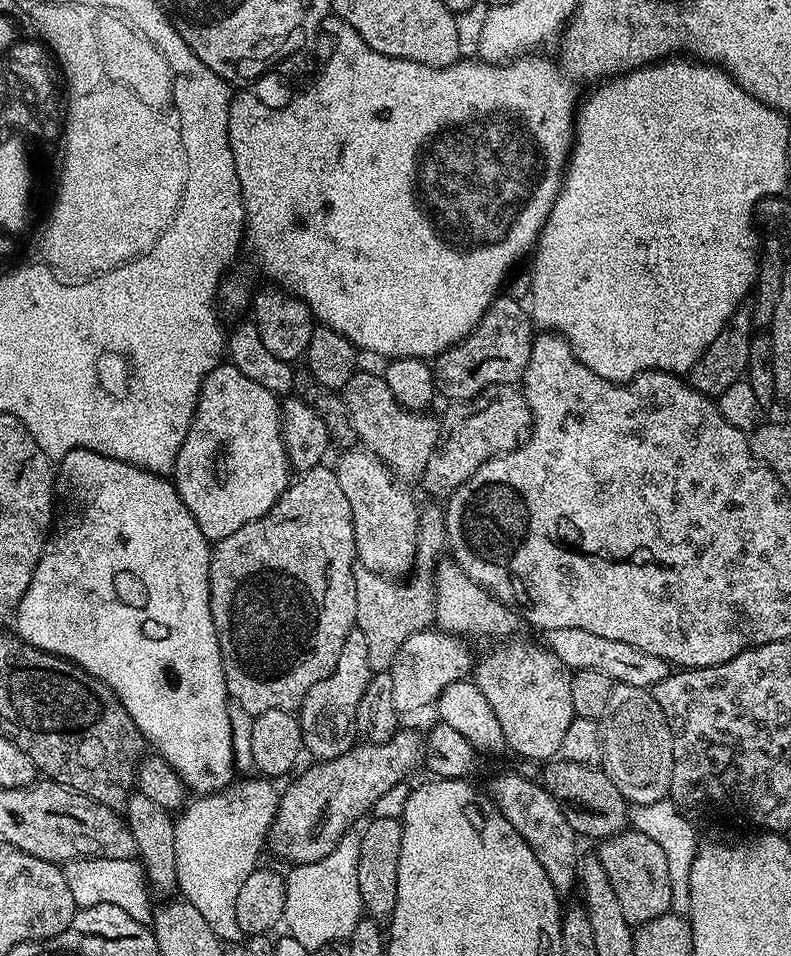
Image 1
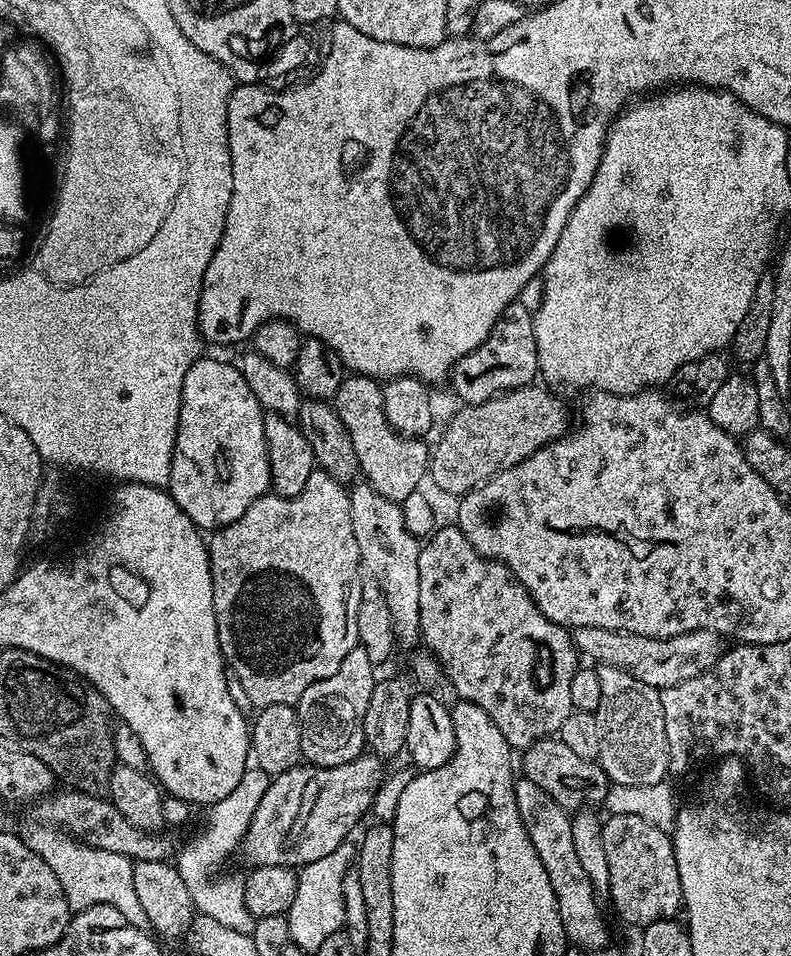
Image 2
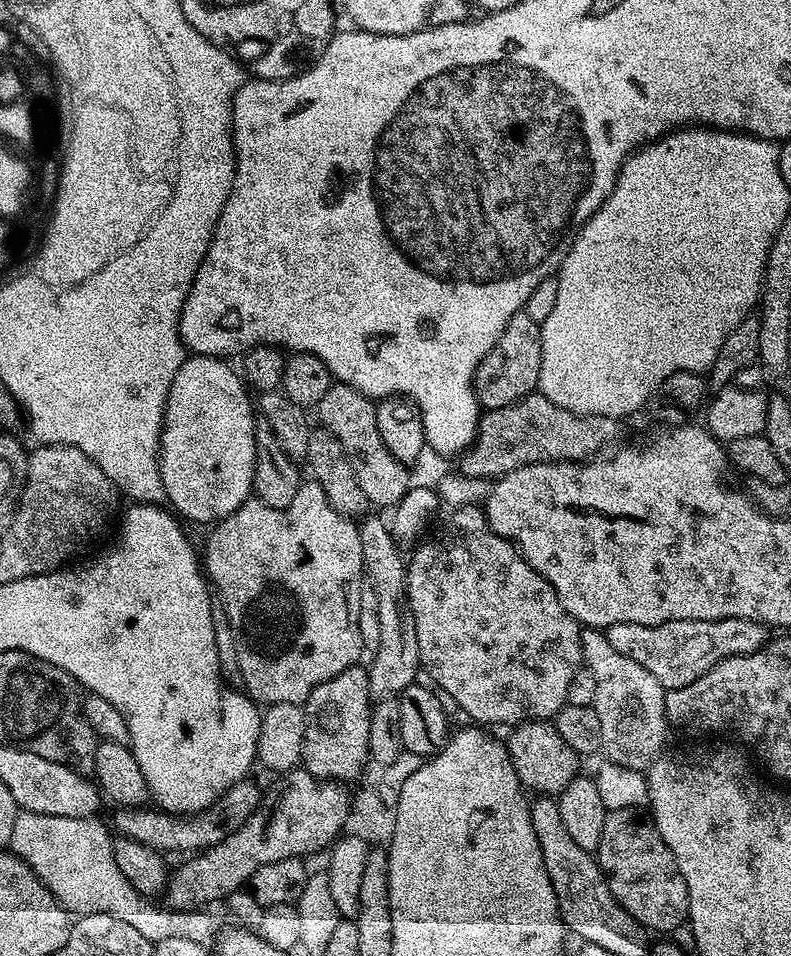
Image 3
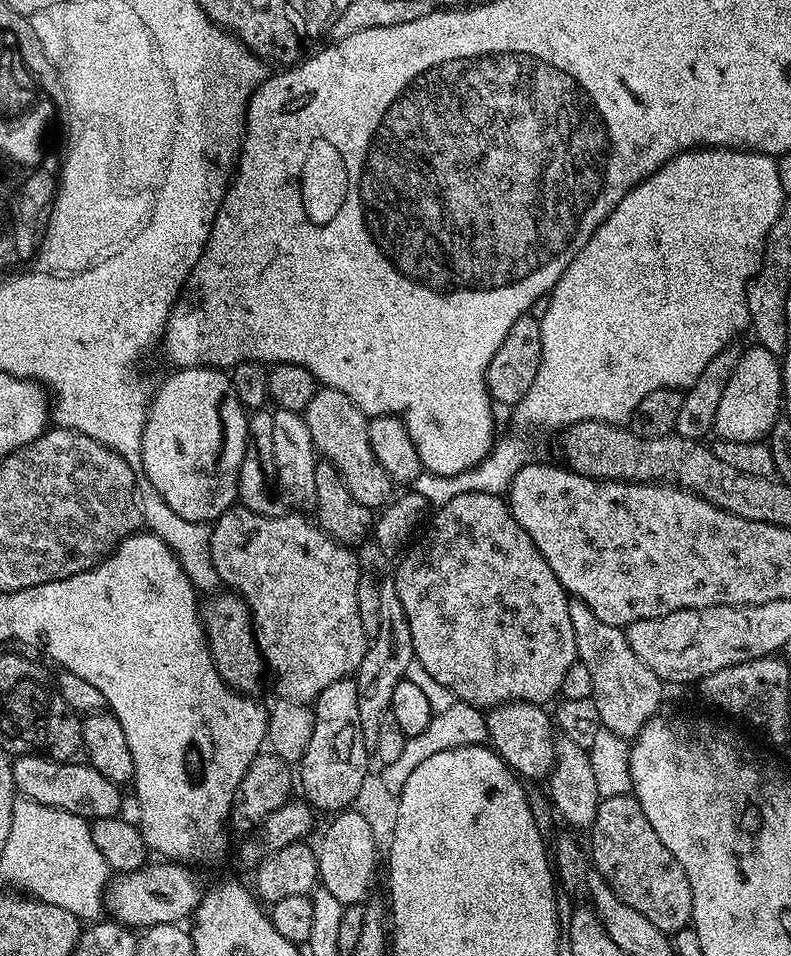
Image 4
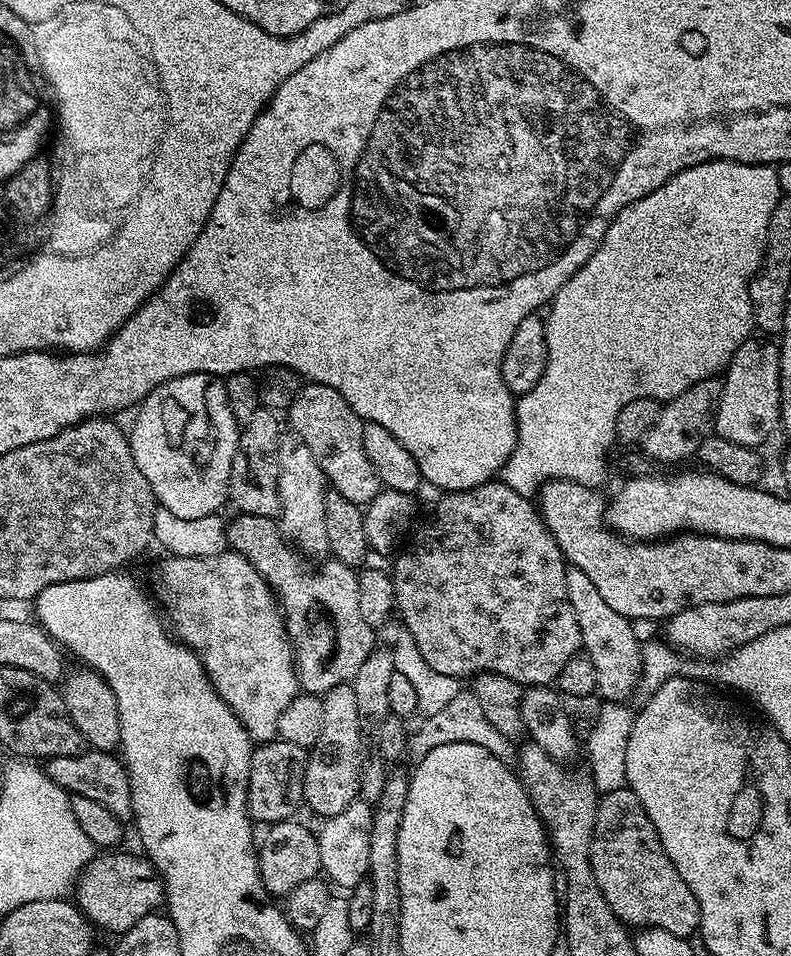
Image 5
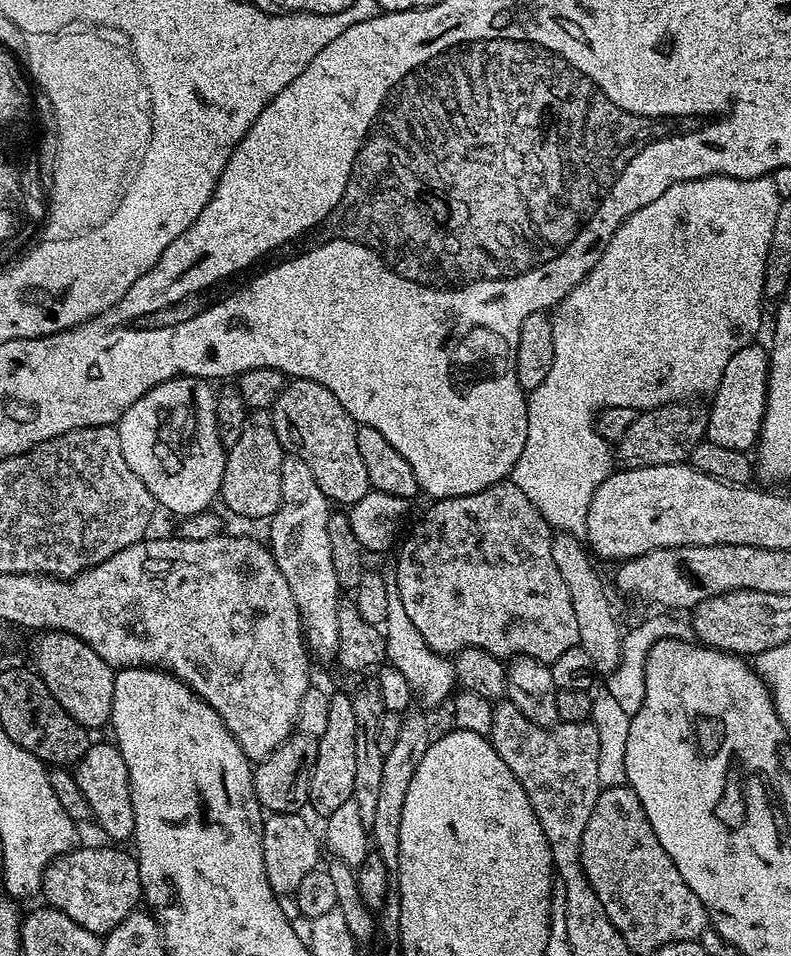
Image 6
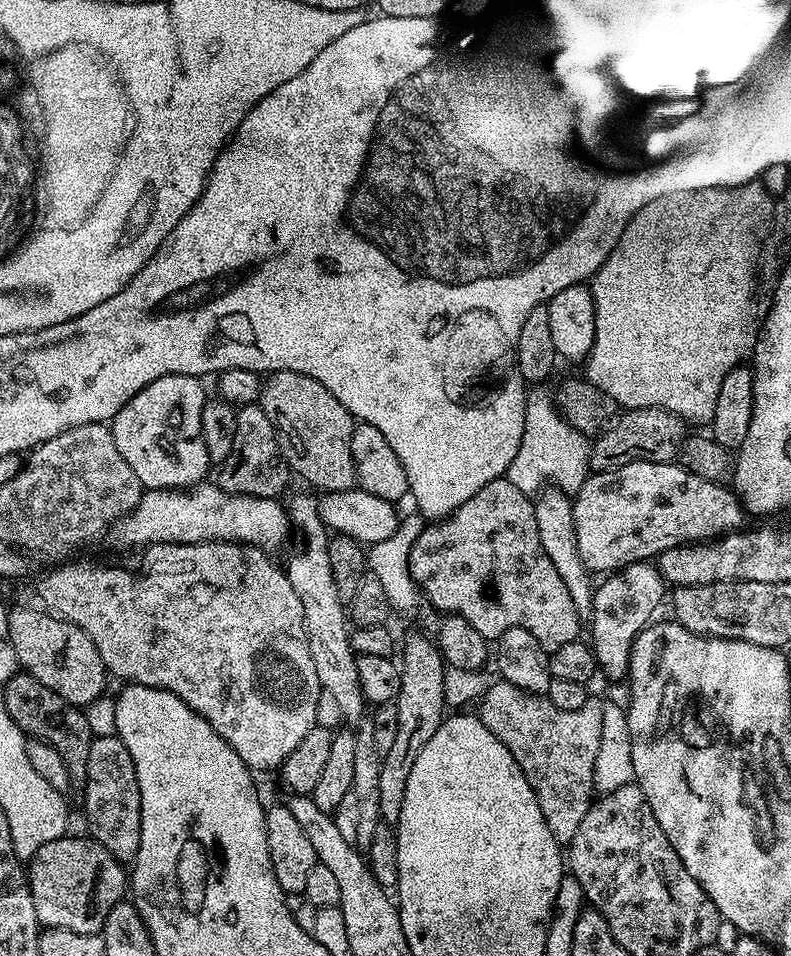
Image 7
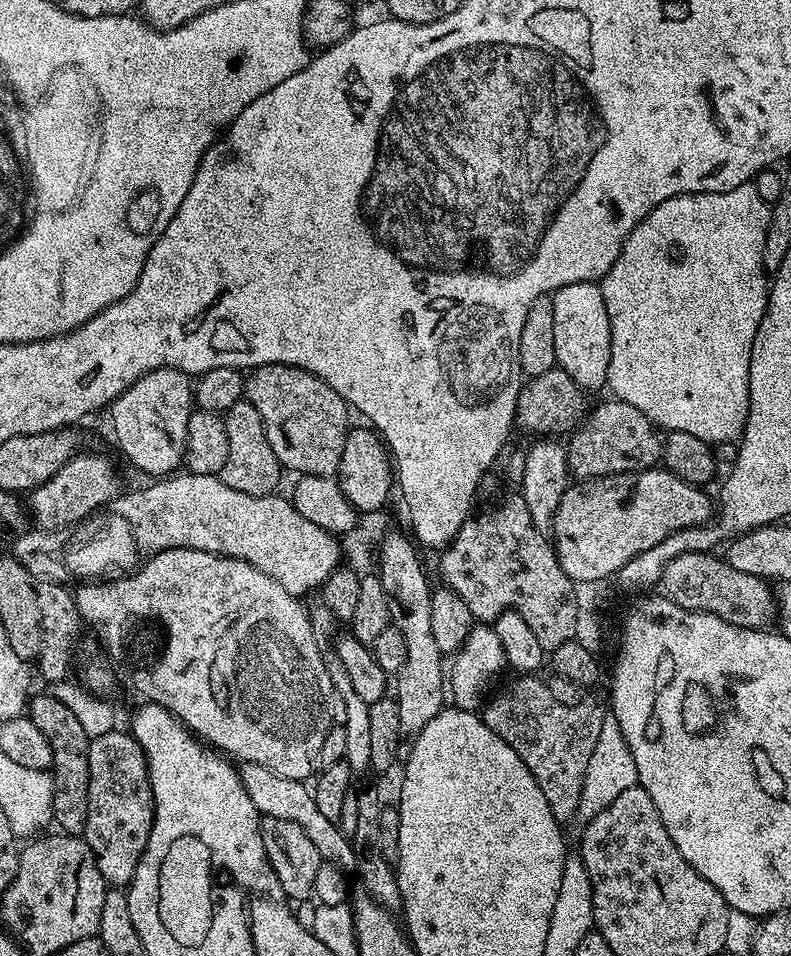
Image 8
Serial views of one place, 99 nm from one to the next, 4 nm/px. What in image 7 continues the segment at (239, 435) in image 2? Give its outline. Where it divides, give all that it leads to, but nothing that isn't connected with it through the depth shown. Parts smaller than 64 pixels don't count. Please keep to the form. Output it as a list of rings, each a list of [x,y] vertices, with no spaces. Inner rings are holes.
[[[163,376],[146,386],[110,421],[114,446],[138,474],[145,489],[187,490],[205,479],[210,469],[206,442],[202,442],[202,406],[206,393],[195,376]]]

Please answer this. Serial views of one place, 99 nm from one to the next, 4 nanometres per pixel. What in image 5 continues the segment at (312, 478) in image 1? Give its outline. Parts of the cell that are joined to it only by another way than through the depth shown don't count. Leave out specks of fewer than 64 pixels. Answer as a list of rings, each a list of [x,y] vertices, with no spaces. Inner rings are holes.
[[[236,514],[236,515],[233,515],[233,517],[234,517],[233,520],[229,519],[227,521],[227,524],[226,524],[226,527],[228,529],[227,547],[229,549],[231,549],[231,551],[237,552],[238,554],[242,554],[243,556],[245,556],[245,558],[247,558],[247,560],[250,562],[250,566],[254,566],[254,570],[258,570],[258,574],[262,574],[262,578],[272,588],[272,591],[273,591],[273,593],[274,593],[274,595],[275,595],[275,597],[276,597],[276,599],[279,603],[280,611],[284,613],[284,629],[286,629],[287,632],[288,632],[288,641],[292,643],[292,654],[296,658],[296,674],[297,674],[297,677],[298,677],[299,687],[301,689],[303,689],[303,691],[305,691],[305,692],[311,692],[313,694],[323,694],[325,692],[329,692],[329,690],[331,688],[333,688],[334,686],[338,686],[339,684],[349,683],[354,678],[354,674],[358,674],[358,670],[361,668],[362,662],[366,662],[366,658],[370,658],[370,654],[372,653],[373,648],[377,647],[377,644],[378,644],[377,633],[374,631],[374,629],[372,629],[370,627],[370,625],[368,625],[366,623],[366,621],[364,619],[362,619],[362,613],[360,613],[360,609],[358,607],[358,572],[357,572],[357,569],[355,567],[353,567],[353,565],[343,564],[341,560],[333,560],[331,558],[325,559],[323,562],[320,562],[320,563],[325,562],[325,564],[320,564],[320,565],[317,566],[317,568],[311,568],[311,566],[308,565],[308,564],[311,564],[311,563],[308,563],[300,555],[300,553],[297,552],[295,548],[291,547],[289,545],[288,541],[284,539],[284,534],[283,534],[283,532],[280,531],[280,525],[279,525],[279,523],[277,523],[277,521],[275,519],[269,518],[267,516],[245,516],[243,514]],[[324,612],[325,612],[326,615],[328,615],[328,624],[332,628],[324,628]]]

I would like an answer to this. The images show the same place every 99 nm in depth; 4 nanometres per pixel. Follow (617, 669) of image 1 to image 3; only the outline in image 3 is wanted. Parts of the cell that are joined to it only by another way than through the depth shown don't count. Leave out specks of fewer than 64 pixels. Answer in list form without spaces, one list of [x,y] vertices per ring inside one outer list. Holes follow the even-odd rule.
[[[746,618],[721,620],[671,620],[654,626],[638,626],[634,622],[618,622],[605,629],[605,636],[615,652],[634,658],[638,666],[650,670],[665,688],[681,688],[694,678],[702,678],[718,662],[731,656],[754,654],[770,639],[770,632],[761,621]]]

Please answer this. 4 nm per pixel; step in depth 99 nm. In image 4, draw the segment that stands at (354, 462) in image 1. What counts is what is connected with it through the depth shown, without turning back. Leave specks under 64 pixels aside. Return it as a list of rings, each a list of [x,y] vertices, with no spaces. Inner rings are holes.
[[[381,583],[380,597],[382,618],[378,626],[378,634],[371,637],[366,654],[354,673],[358,686],[358,718],[362,722],[364,739],[369,742],[375,742],[378,738],[380,724],[389,715],[392,706],[394,689],[397,688],[400,680],[407,677],[408,667],[414,663],[410,622],[406,622],[406,610],[402,610],[402,602],[398,602],[395,583]]]

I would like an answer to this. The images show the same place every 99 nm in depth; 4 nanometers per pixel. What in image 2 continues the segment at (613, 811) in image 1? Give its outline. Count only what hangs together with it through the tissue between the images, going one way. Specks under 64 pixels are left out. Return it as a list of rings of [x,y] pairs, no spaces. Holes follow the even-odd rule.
[[[549,738],[534,742],[530,747],[523,749],[524,772],[523,779],[534,782],[534,786],[542,786],[546,794],[563,808],[578,810],[585,807],[585,802],[592,802],[599,805],[603,803],[605,795],[610,787],[610,781],[604,771],[600,769],[596,760],[583,760],[566,746],[558,738]]]

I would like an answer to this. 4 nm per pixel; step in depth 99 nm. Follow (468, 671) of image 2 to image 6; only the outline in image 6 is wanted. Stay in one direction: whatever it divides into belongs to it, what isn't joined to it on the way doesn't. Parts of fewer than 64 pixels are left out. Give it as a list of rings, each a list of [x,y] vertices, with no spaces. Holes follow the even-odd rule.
[[[511,479],[500,480],[478,494],[429,505],[412,533],[403,537],[404,545],[403,540],[399,545],[394,581],[410,621],[433,651],[448,658],[467,648],[481,648],[491,656],[523,654],[551,665],[566,650],[579,645],[574,602],[570,602],[570,590],[566,590],[566,582],[554,566],[554,529]]]

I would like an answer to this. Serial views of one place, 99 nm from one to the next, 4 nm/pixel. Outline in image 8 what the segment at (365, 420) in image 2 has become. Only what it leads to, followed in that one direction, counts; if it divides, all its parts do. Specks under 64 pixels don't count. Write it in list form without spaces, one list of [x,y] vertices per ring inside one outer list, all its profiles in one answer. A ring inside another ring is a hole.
[[[267,364],[247,373],[243,399],[250,401],[254,410],[258,410],[266,430],[266,438],[270,442],[270,450],[274,450],[281,469],[288,471],[289,468],[300,476],[335,477],[342,462],[342,446],[348,437],[350,406],[333,388],[326,386],[322,378],[294,366]]]

